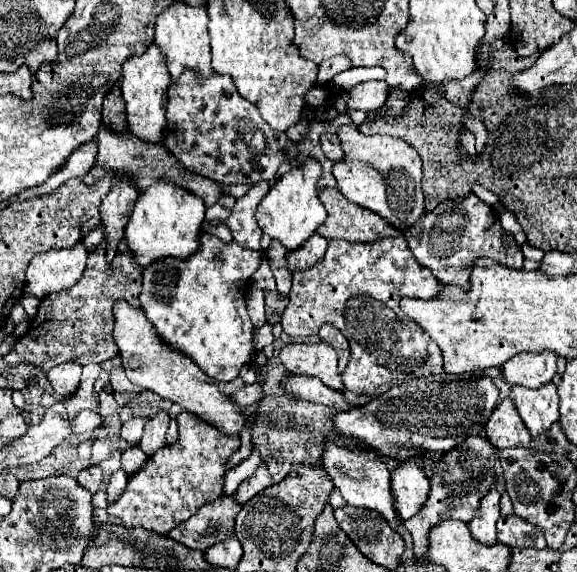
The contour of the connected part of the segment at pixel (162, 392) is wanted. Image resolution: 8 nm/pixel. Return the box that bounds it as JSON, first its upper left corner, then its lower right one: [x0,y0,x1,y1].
[113,299,251,433]

